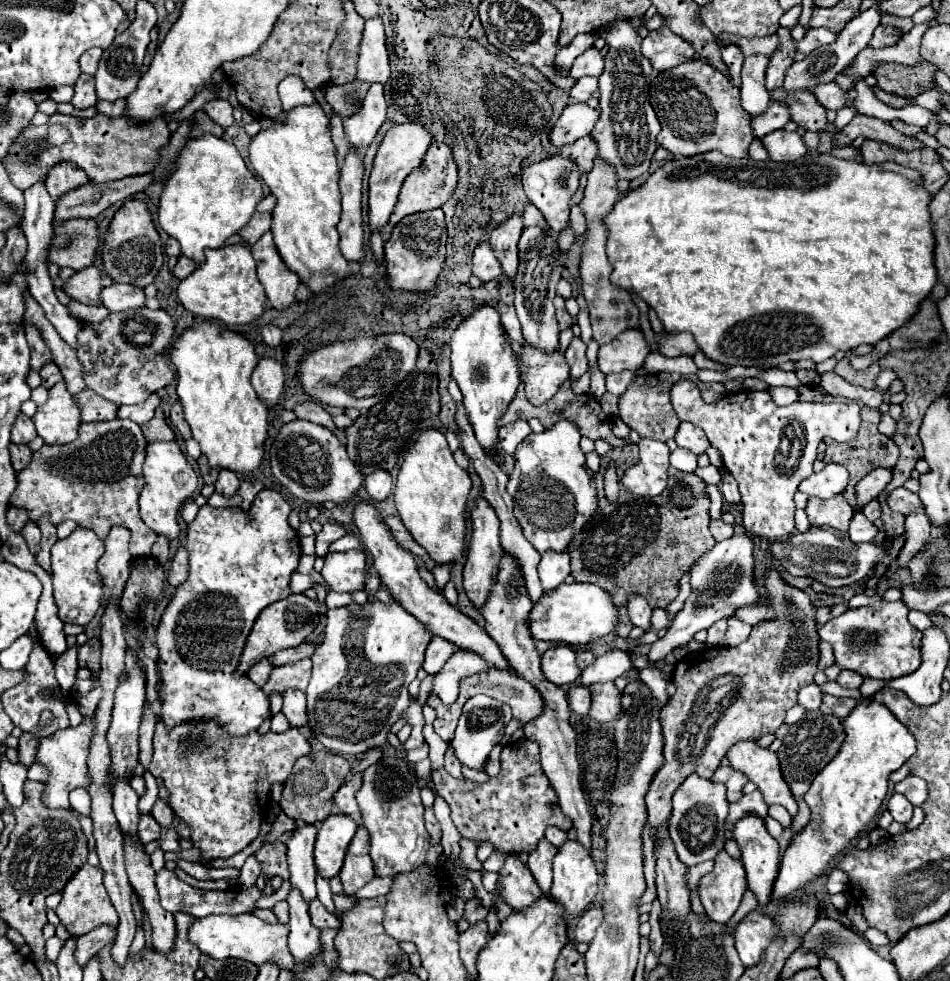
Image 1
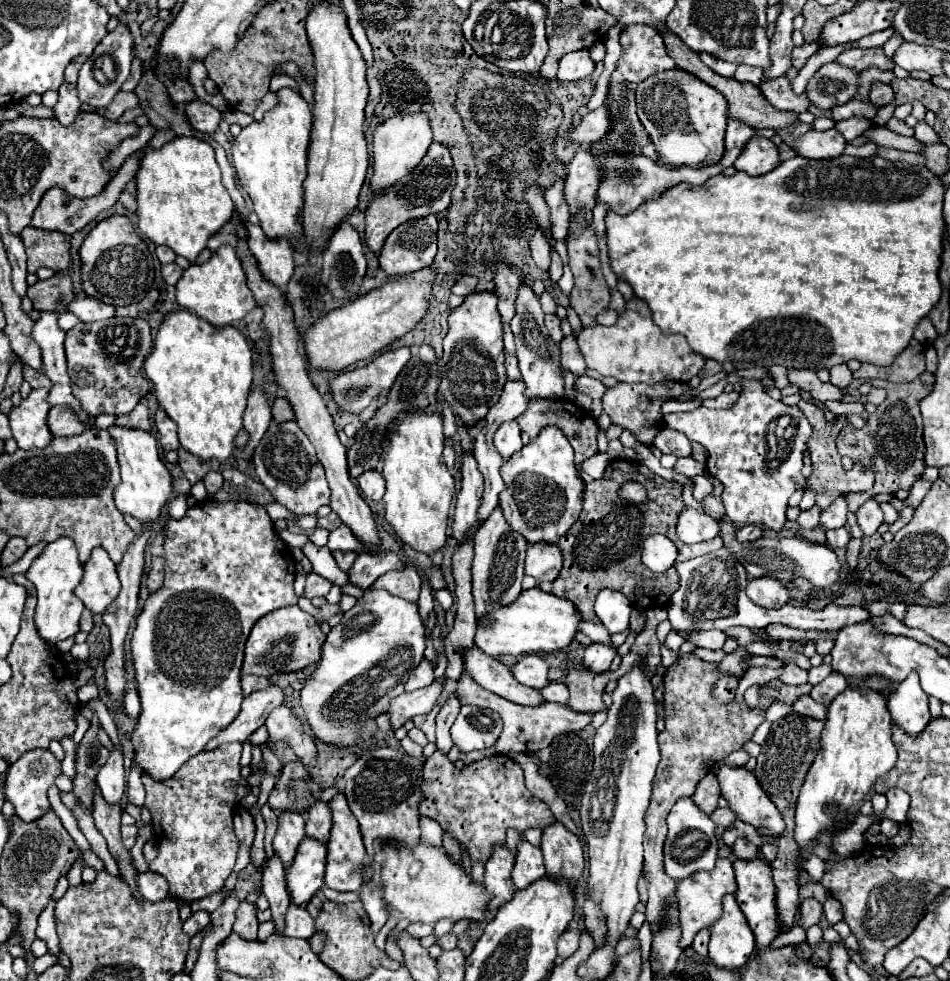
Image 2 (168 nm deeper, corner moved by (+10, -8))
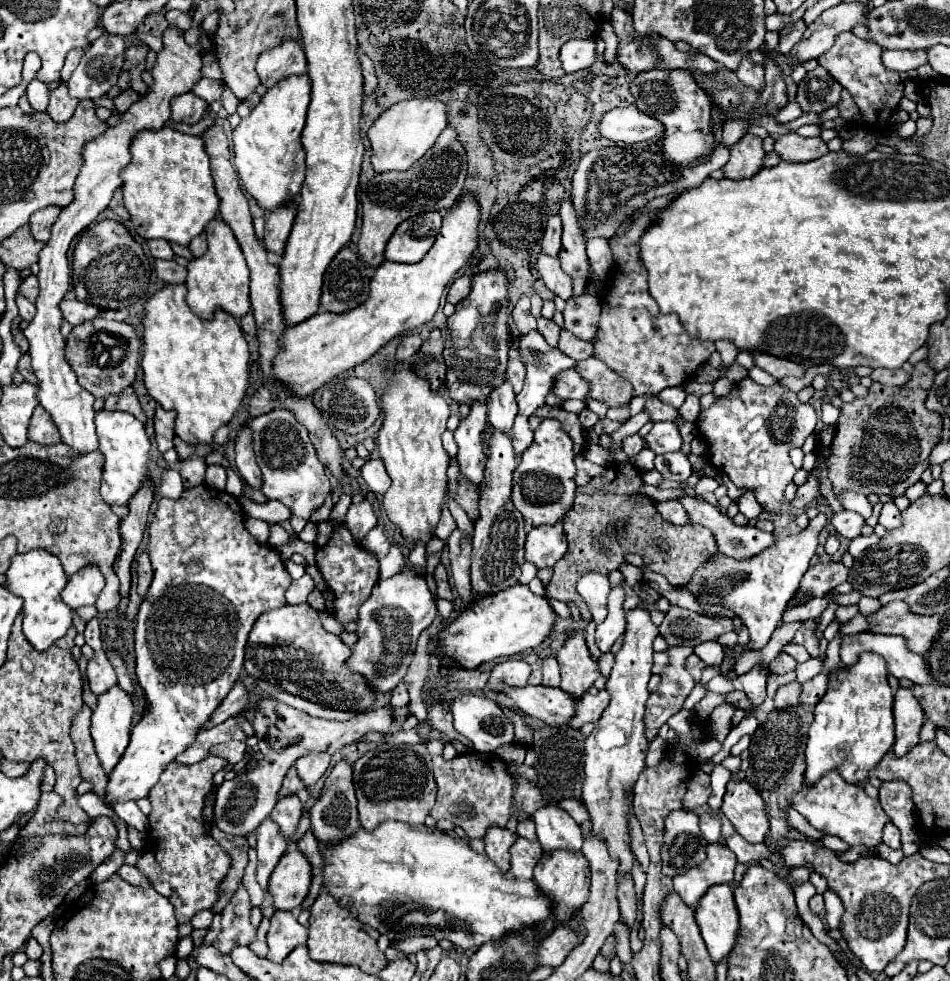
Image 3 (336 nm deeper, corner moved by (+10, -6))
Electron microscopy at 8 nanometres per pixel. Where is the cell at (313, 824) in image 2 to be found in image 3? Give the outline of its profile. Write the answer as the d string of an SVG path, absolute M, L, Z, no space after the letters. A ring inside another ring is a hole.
M311 828L299 838L299 842L297 842L297 848L309 858L309 862L311 862L311 866L313 866L313 880L311 880L311 890L309 890L309 894L307 894L307 898L305 898L305 902L303 902L303 908L309 908L315 900L317 900L317 896L319 896L319 890L321 890L321 886L323 886L323 868L325 868L325 864L323 864L323 858L321 858L321 848L319 848L319 840L315 838L315 834L311 832Z

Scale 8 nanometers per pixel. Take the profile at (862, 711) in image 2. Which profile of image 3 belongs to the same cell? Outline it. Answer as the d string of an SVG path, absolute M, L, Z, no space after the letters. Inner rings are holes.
M861 654L859 662L849 668L841 668L829 674L829 688L821 702L815 706L815 720L809 728L809 740L807 740L807 770L805 770L805 786L813 786L823 778L827 772L835 770L839 772L845 782L849 784L861 784L867 780L869 770L873 770L881 758L887 754L889 748L893 748L895 742L895 730L893 730L893 690L887 684L887 668L885 660L877 654Z

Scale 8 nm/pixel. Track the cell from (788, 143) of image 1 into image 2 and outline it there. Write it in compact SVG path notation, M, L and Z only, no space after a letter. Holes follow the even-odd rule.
M753 136L739 158L735 160L735 170L747 172L749 176L761 176L771 172L779 164L777 160L777 148L769 138L763 136Z

